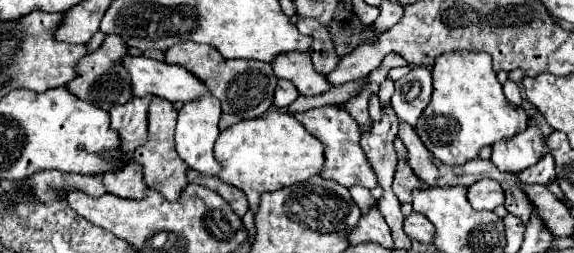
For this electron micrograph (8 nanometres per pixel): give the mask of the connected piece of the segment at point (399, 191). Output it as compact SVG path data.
M395 138L395 150L399 156L397 172L395 172L395 182L393 182L393 192L399 198L399 202L411 202L411 192L415 188L421 188L421 180L413 174L411 166L407 164L407 148L403 146L401 138Z

